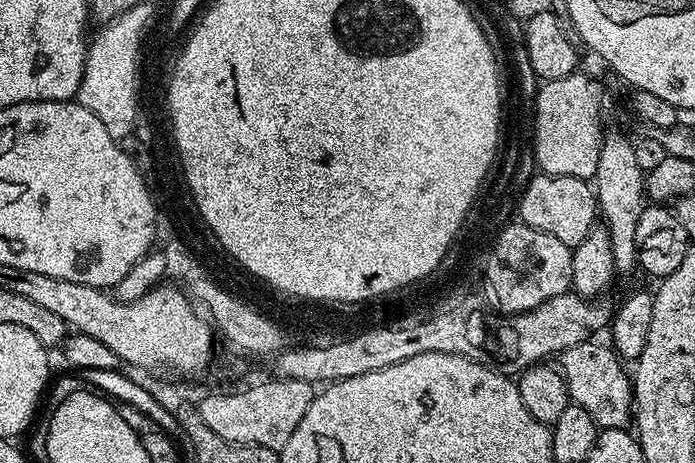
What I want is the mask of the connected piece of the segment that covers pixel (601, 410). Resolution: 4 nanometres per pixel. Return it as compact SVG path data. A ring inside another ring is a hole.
M595 339L584 340L578 346L560 353L558 371L564 377L571 403L582 406L590 418L594 418L597 429L627 429L634 416L632 382L629 373L624 373L622 361L607 343L596 344Z

